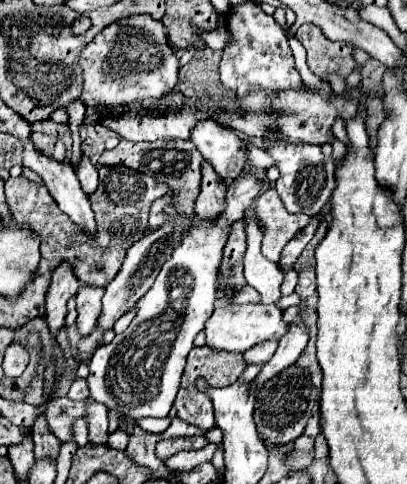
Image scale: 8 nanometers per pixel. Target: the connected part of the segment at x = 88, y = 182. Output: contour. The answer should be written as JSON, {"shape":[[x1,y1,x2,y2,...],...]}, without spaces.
{"shape":[[81,155,81,161,75,165,75,173,77,173,77,179,81,181,83,191,87,195,93,195,93,191,97,189,97,169,87,155]]}

